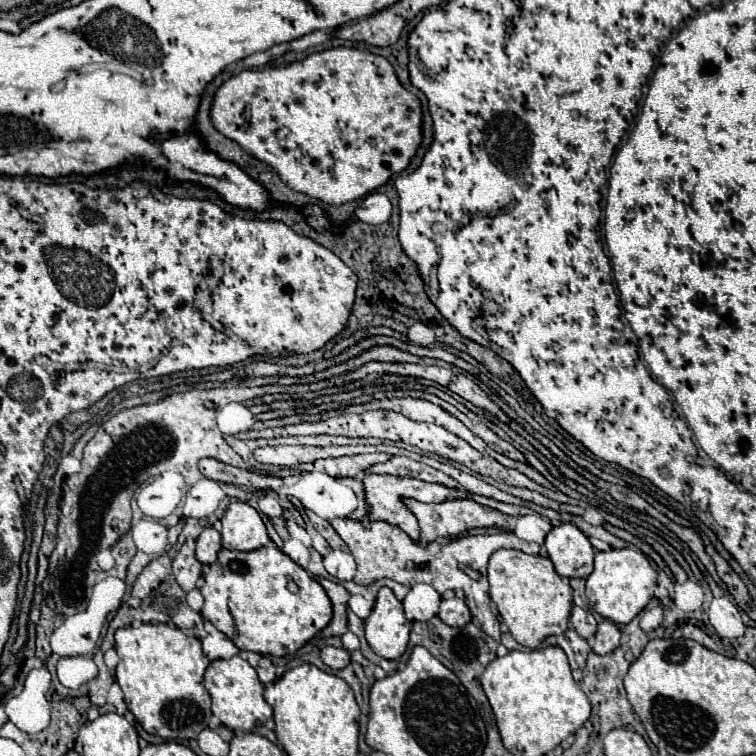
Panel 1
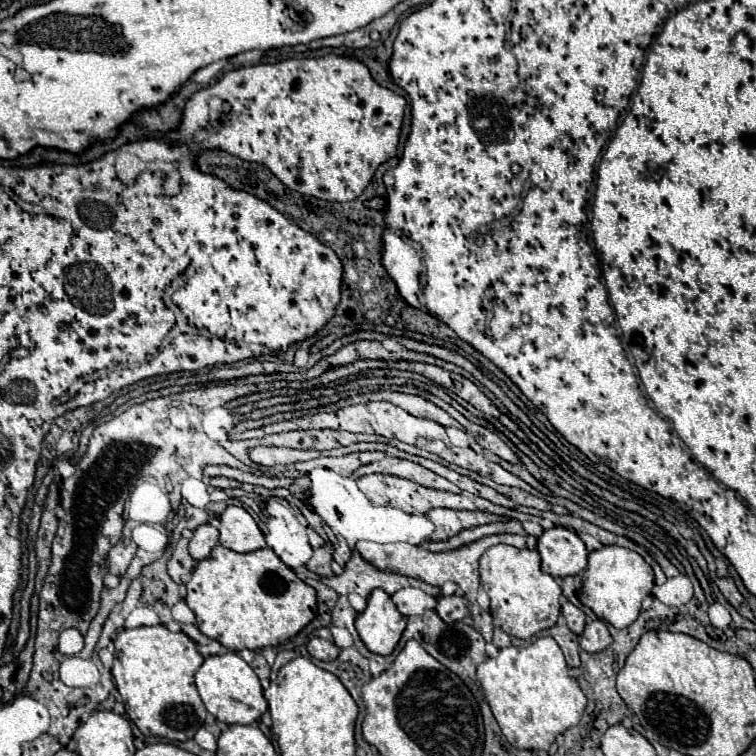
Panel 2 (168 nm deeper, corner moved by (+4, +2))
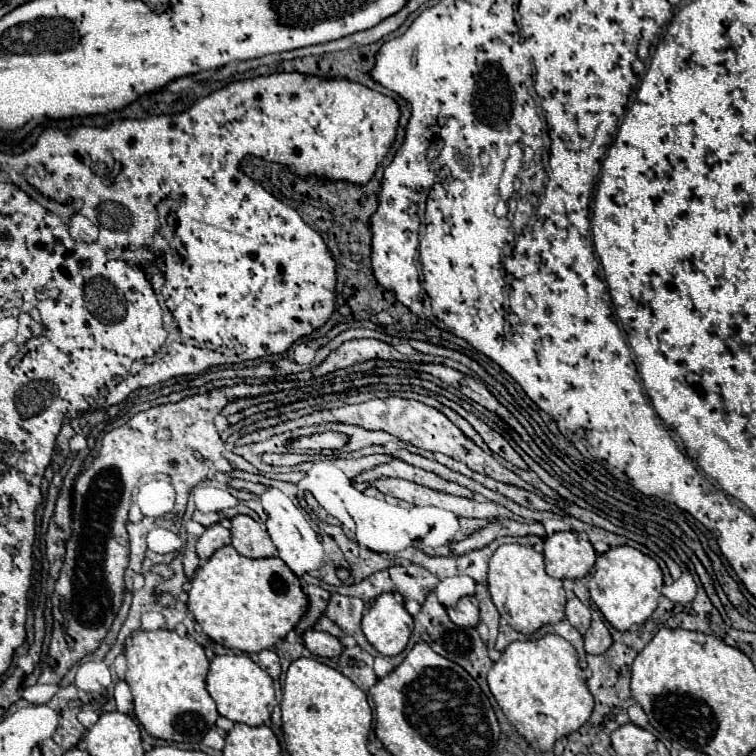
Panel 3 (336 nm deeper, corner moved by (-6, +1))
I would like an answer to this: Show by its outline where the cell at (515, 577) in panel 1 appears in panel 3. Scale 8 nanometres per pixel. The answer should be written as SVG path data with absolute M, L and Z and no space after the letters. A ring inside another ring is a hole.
M501 545L489 561L489 593L499 615L519 633L531 635L539 627L557 623L565 617L565 589L559 579L545 573L543 555L525 545Z

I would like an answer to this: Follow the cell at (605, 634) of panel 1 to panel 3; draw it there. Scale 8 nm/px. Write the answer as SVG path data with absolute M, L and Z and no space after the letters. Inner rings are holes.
M593 621L585 633L585 651L587 653L605 653L611 647L613 639L603 621Z

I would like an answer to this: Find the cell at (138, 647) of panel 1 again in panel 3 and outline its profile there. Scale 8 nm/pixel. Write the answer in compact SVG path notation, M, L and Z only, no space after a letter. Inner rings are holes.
M137 631L125 649L127 685L133 693L135 717L151 737L173 743L199 743L215 725L219 713L205 679L209 661L193 637L179 637L175 631Z

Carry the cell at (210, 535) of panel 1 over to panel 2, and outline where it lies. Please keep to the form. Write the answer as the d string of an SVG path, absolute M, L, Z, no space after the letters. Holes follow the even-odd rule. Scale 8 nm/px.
M203 524L193 532L193 538L189 540L189 554L199 562L209 556L213 546L219 542L219 532L217 528Z

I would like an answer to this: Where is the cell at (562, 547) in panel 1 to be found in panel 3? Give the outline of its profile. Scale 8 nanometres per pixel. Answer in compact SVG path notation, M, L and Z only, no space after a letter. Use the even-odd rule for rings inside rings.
M575 531L547 537L543 555L547 575L555 579L581 579L595 565L593 545Z

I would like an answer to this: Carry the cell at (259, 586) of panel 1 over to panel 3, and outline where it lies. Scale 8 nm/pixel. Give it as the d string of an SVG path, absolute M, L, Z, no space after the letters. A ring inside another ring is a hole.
M231 545L215 551L215 555L211 555L211 559L207 559L207 563L197 569L187 595L187 609L193 613L195 623L199 623L213 641L243 653L259 653L263 649L275 647L275 643L299 623L309 607L309 599L303 593L297 575L279 557L249 559L239 555Z

